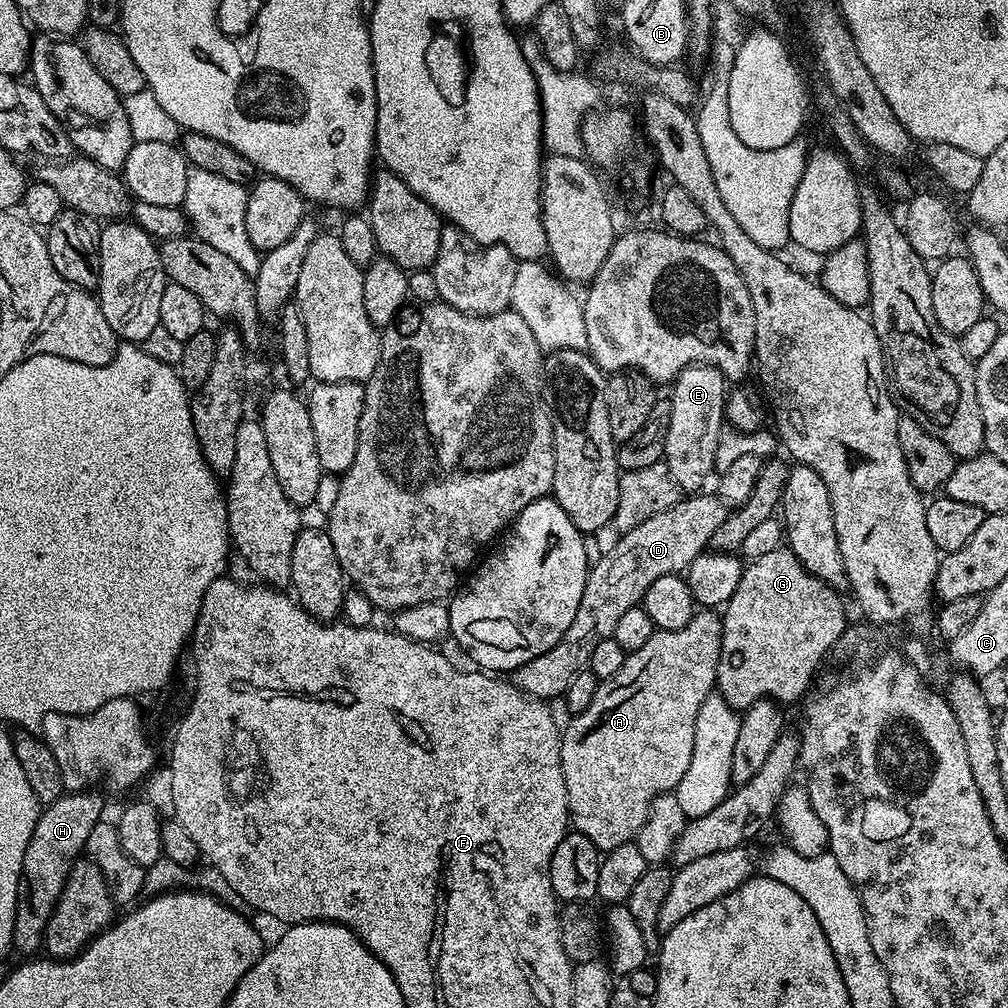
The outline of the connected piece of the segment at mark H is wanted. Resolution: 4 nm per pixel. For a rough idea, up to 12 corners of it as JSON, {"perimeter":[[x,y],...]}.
{"perimeter":[[96,790],[41,811],[26,846],[12,935],[41,951],[44,931],[101,824]]}

